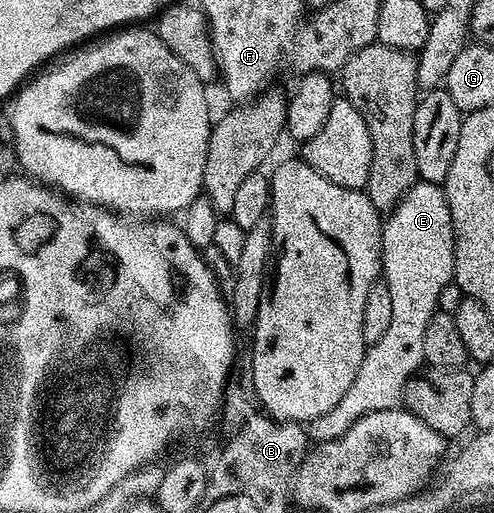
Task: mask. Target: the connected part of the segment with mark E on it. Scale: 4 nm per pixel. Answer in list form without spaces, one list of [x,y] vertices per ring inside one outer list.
[[[419,179],[381,226],[381,271],[387,291],[391,291],[391,323],[383,339],[366,348],[359,375],[355,375],[355,383],[347,387],[347,395],[335,403],[330,413],[308,422],[308,436],[314,442],[339,439],[356,421],[363,419],[363,415],[395,409],[402,404],[413,374],[425,365],[423,342],[427,323],[431,323],[431,315],[439,311],[440,291],[453,281],[454,263],[453,224],[445,190],[441,185]]]

